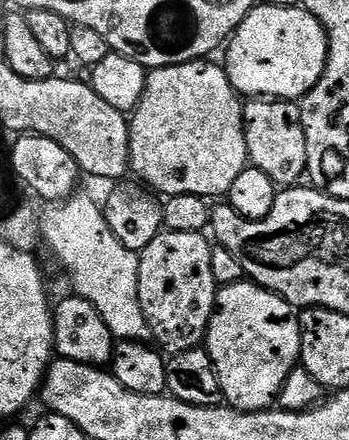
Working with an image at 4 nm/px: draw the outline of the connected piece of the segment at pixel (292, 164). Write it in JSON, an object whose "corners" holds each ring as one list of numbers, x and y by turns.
{"corners":[[251,98,243,106,243,129,250,167,265,170,276,186,295,186,307,170,307,143,298,103,290,100]]}

